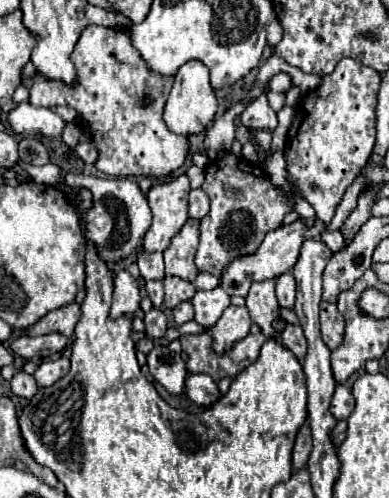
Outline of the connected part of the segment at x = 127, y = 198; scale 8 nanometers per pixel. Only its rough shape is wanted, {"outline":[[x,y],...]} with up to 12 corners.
{"outline":[[68,172],[94,208],[84,236],[116,264],[142,242],[152,220],[132,178]]}

